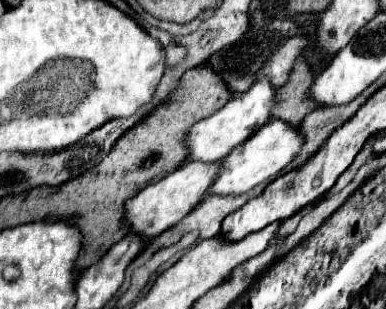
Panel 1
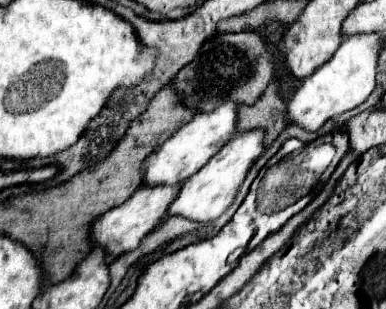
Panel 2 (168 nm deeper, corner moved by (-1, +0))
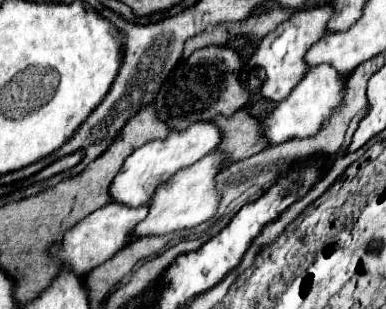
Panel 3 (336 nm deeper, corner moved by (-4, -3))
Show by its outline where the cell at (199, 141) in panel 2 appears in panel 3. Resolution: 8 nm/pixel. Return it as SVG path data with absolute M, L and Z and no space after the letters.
M197 121L191 123L187 129L183 131L171 131L165 139L157 139L157 141L149 141L147 145L139 147L135 153L131 153L123 167L119 169L119 173L115 175L115 179L109 185L109 195L111 201L127 205L127 207L141 207L145 205L153 191L165 183L175 171L193 165L195 161L199 161L201 157L205 157L207 153L215 151L215 147L221 141L221 131L213 125L213 123L205 123L205 121Z

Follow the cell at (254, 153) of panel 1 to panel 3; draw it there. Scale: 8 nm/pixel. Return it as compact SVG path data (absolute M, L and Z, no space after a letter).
M215 151L215 153L199 159L199 163L193 163L191 167L177 171L171 179L167 179L167 183L163 183L163 187L159 187L159 191L155 191L155 195L151 195L149 213L141 223L137 223L131 229L131 237L165 235L165 233L173 233L179 229L195 227L195 225L211 219L215 215L215 211L219 207L219 199L221 199L221 193L215 187L215 175L223 167L227 167L227 163L223 161L223 155L219 151Z

